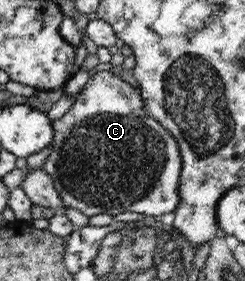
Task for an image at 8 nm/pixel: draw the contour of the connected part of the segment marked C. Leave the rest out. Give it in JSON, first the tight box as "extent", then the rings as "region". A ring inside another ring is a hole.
{"extent":[40,67,181,216],"region":[[[106,67],[93,71],[83,89],[74,97],[69,111],[51,122],[53,139],[51,152],[40,167],[49,175],[53,188],[57,190],[62,203],[85,215],[117,215],[125,211],[145,216],[171,213],[179,196],[179,174],[181,158],[176,141],[156,120],[145,115],[138,89],[129,81],[112,75]]]}

